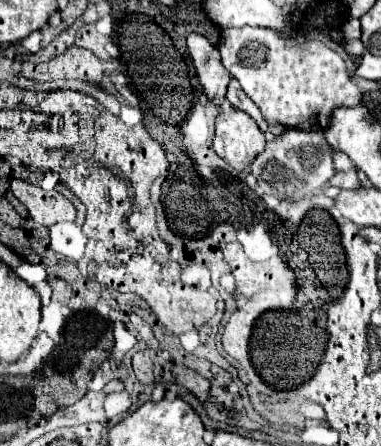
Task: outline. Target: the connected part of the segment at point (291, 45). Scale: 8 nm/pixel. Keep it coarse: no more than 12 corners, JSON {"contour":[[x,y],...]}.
{"contour":[[222,30],[224,68],[268,124],[326,130],[362,104],[320,40]]}

